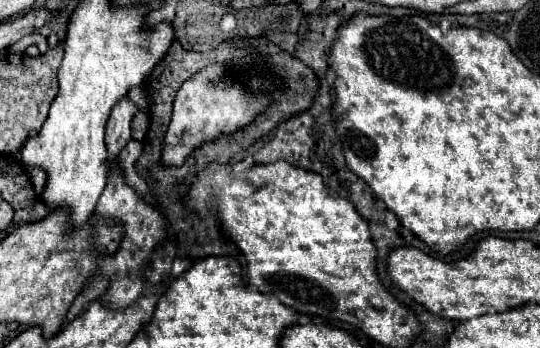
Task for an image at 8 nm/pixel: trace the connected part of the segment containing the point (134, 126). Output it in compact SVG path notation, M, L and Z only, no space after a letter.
M139 110L135 116L133 116L133 122L131 122L131 130L133 130L133 138L135 140L143 140L145 138L145 132L149 128L149 114Z

